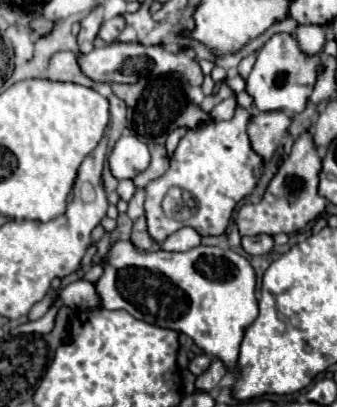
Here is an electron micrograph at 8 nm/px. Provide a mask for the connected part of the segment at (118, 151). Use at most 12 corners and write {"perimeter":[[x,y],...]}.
{"perimeter":[[120,137],[110,153],[116,179],[134,179],[150,163],[148,147]]}

